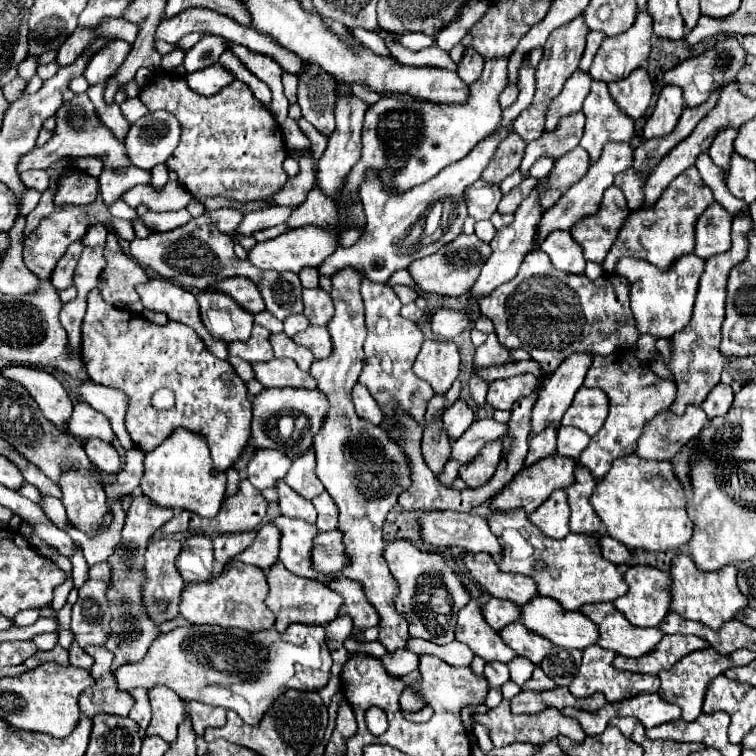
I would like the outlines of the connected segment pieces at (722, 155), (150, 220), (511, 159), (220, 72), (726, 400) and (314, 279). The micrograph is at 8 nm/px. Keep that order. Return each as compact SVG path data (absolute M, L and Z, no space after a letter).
M724 128L724 130L720 130L720 132L716 134L716 138L714 138L710 150L708 150L708 154L710 154L710 158L716 162L716 166L720 166L720 168L724 168L724 170L728 170L730 154L734 152L732 142L734 142L736 134L738 134L738 132L736 132L734 128Z
M180 210L180 212L164 212L164 214L154 214L154 212L146 212L144 214L144 224L154 230L154 232L168 232L172 228L180 228L184 226L192 216L188 214L188 210Z
M510 132L508 138L502 140L502 144L498 146L488 168L482 172L482 180L490 182L490 184L500 184L508 174L512 174L520 166L524 148L526 148L524 140L520 140L520 136L516 136L516 132Z
M214 64L214 66L208 66L204 70L198 70L198 72L192 72L192 74L186 74L186 82L188 86L202 94L202 96L212 96L216 94L216 90L220 90L222 86L230 84L234 80L234 76L224 70L220 64Z
M720 382L720 384L708 394L708 398L704 400L702 408L704 408L706 416L712 420L712 418L724 416L724 412L728 412L728 408L732 406L732 398L734 398L732 386Z
M306 268L306 270L300 272L298 276L300 276L304 288L318 288L318 270L314 270L314 268Z

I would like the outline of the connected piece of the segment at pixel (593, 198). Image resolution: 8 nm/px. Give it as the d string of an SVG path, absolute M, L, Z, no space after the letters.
M624 142L624 144L606 144L606 146L604 146L604 152L602 152L602 156L600 156L600 160L590 166L588 174L586 174L580 182L576 182L576 184L542 216L538 242L542 242L552 230L556 230L556 228L558 228L558 230L570 230L572 224L574 224L576 220L580 220L582 216L594 214L594 212L598 210L598 204L600 204L600 200L602 200L604 190L606 190L608 186L612 186L614 176L616 176L618 172L628 170L628 168L632 166L632 162L634 162L634 148L632 148L628 142Z

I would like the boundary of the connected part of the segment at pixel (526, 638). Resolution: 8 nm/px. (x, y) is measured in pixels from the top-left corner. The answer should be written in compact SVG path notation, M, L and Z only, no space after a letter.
M520 622L508 624L504 628L504 632L500 632L500 638L518 656L532 660L534 664L540 664L540 660L544 660L544 656L548 656L548 652L554 646L554 644L548 644L548 640L544 640L544 636L536 636L536 632L528 632L524 628L524 624L520 624Z

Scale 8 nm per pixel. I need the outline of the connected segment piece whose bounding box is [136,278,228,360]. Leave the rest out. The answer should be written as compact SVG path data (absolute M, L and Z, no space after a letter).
M150 278L148 282L138 284L136 292L146 310L164 312L168 316L168 320L194 328L198 332L198 336L204 340L206 348L216 358L222 358L222 360L228 358L226 344L220 340L214 340L208 334L208 330L204 328L200 314L198 314L198 300L190 290L186 290L178 284L172 284L170 280L164 280L164 278Z

